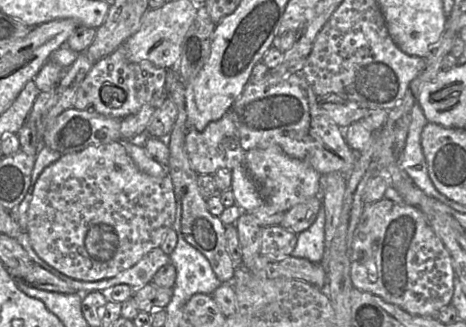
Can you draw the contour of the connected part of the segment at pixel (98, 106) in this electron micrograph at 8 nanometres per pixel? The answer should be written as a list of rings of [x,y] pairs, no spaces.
[[[121,45],[113,53],[94,63],[76,92],[73,108],[92,110],[109,118],[123,119],[139,111],[145,104],[167,96],[167,72],[167,69],[156,67],[148,61],[131,62],[126,56],[124,45]]]

